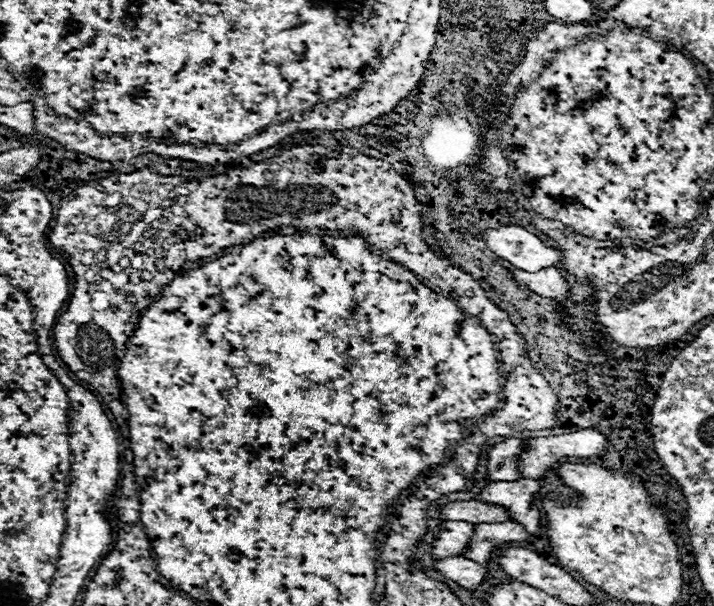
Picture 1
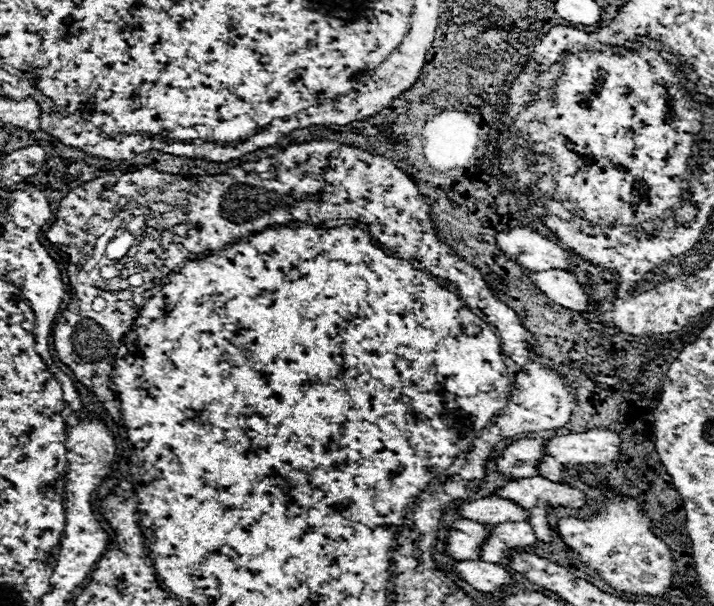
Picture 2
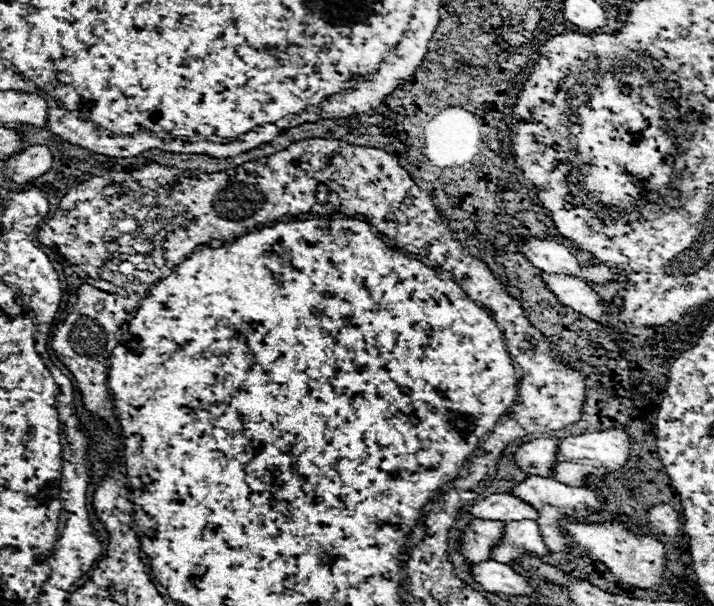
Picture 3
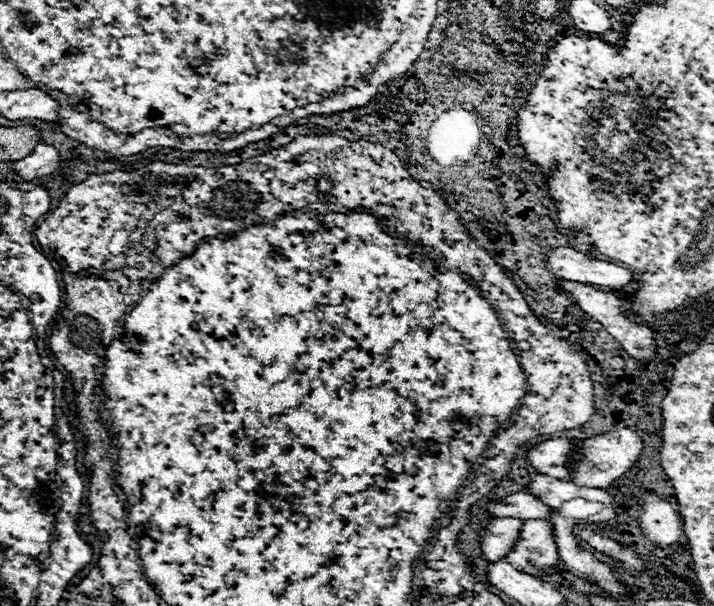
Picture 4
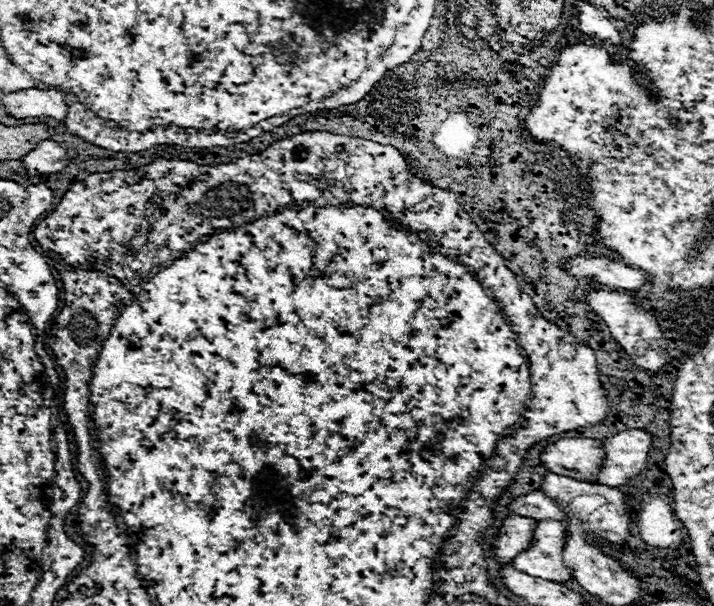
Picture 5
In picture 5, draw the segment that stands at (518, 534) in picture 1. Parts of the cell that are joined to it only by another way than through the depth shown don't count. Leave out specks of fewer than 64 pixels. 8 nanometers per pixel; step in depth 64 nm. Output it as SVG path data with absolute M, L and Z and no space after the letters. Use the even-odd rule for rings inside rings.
M538 520L532 544L512 558L512 566L536 578L562 582L572 578L562 562L566 530L560 520Z

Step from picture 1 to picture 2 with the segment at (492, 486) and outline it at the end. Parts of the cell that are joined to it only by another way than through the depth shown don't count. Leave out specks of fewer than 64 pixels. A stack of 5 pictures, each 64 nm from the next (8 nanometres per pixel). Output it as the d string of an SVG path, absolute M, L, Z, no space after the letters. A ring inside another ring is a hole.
M532 476L532 478L520 478L520 480L512 480L508 482L506 486L494 490L494 496L500 496L504 500L510 500L514 504L518 504L520 508L524 508L530 516L528 516L528 522L532 524L534 528L534 534L538 540L542 542L552 542L556 538L554 530L550 528L550 524L546 522L546 506L586 506L588 503L588 497L584 492L580 490L574 490L570 486L564 486L564 484L556 484L556 482L550 482L546 478L540 478L540 476Z

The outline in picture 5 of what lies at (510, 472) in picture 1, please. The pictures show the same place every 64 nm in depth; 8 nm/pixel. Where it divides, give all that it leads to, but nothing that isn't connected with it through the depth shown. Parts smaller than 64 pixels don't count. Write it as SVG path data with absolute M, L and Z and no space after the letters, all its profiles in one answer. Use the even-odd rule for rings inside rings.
M562 438L542 450L540 462L548 472L578 480L590 480L598 472L602 456L604 452L600 440Z

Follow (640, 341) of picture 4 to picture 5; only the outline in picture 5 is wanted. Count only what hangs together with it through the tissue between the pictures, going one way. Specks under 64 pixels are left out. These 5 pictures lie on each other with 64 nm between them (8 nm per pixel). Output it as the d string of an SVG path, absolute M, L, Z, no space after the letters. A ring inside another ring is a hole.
M592 290L586 292L586 304L590 306L590 310L600 316L610 334L614 336L614 340L622 346L622 350L634 360L636 366L650 370L650 372L658 372L666 362L666 340L662 338L662 330L656 322L656 318L652 314L648 314L646 310L638 308L634 304L634 296L632 294L622 294L622 292L604 292L604 290Z

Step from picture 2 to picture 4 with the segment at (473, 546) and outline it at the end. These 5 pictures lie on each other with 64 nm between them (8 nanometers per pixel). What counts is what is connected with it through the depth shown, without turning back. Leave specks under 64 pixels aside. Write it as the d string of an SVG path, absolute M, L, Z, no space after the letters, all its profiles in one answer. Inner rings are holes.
M494 518L492 522L486 522L486 526L482 526L478 534L482 560L488 562L502 560L502 556L510 550L510 546L514 546L520 526L522 520L516 518Z

